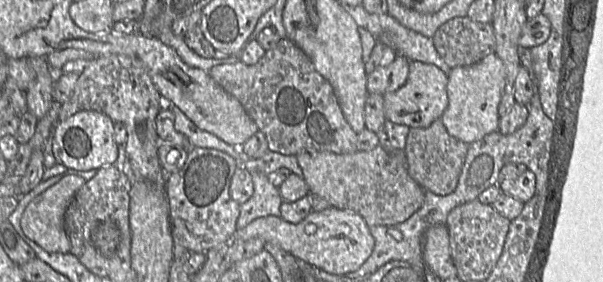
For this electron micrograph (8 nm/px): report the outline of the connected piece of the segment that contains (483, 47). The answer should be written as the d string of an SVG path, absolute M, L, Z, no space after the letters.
M467 16L445 22L432 40L438 54L450 68L477 63L494 53L495 49L492 24L477 22Z

